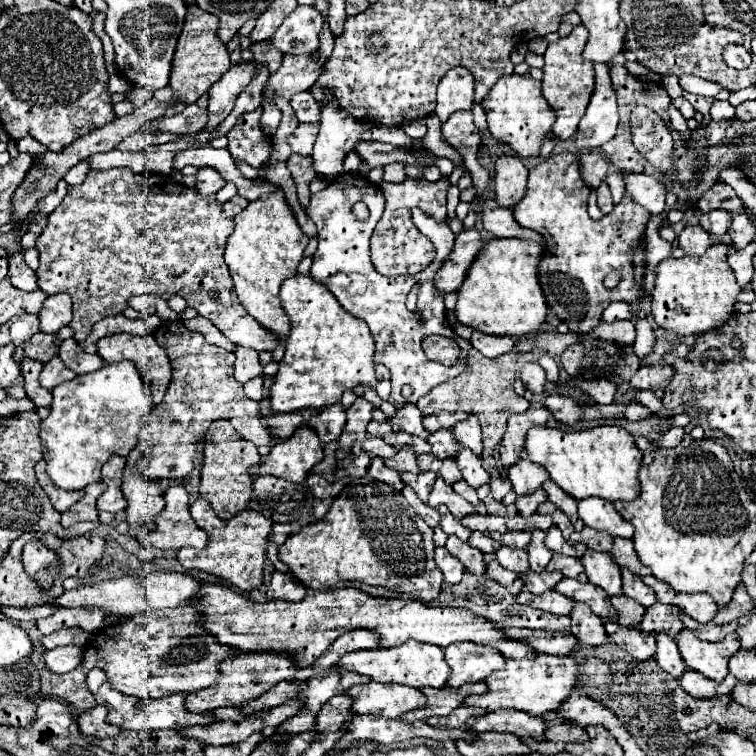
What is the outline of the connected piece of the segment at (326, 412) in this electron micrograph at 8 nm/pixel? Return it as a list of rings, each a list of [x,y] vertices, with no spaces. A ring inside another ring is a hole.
[[[336,403],[336,405],[330,405],[330,407],[322,409],[320,413],[312,415],[308,421],[308,427],[318,433],[322,443],[328,443],[328,441],[336,441],[340,437],[344,423],[346,423],[346,409],[340,403]]]

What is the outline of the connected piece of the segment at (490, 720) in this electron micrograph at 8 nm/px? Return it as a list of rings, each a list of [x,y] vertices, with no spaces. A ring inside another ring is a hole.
[[[500,709],[494,713],[486,713],[484,717],[476,717],[470,721],[470,729],[476,733],[486,731],[504,731],[504,733],[516,733],[518,737],[532,737],[542,741],[546,735],[546,723],[542,717],[534,717],[524,711],[516,709]]]

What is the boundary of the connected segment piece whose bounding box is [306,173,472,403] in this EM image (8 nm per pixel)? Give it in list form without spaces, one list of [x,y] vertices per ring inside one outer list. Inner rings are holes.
[[[344,173],[340,179],[334,179],[324,191],[312,195],[306,213],[316,223],[316,229],[318,229],[318,249],[314,253],[310,275],[316,281],[324,283],[348,313],[368,323],[370,333],[376,341],[374,361],[386,365],[392,375],[392,397],[390,399],[394,399],[396,403],[408,403],[408,401],[416,403],[434,385],[446,379],[452,379],[468,369],[468,351],[472,349],[472,345],[462,339],[458,339],[458,343],[464,353],[460,355],[460,363],[456,363],[454,367],[444,367],[442,363],[430,361],[426,355],[422,355],[424,335],[430,335],[430,333],[440,333],[448,337],[454,335],[444,317],[444,307],[442,307],[444,299],[436,295],[434,281],[432,281],[435,274],[440,271],[440,267],[444,265],[446,257],[452,253],[454,239],[456,239],[456,235],[450,231],[446,221],[438,223],[432,217],[424,215],[420,209],[414,211],[415,226],[422,234],[430,238],[434,245],[435,242],[438,243],[438,257],[430,264],[429,271],[427,271],[429,274],[426,273],[427,268],[422,273],[408,275],[408,277],[384,277],[376,271],[376,267],[370,261],[370,238],[374,227],[384,213],[384,197],[378,185],[370,183],[364,175]],[[358,201],[364,201],[370,209],[370,217],[366,221],[358,221],[352,215],[352,205]],[[414,283],[422,283],[420,297],[418,297],[418,311],[408,311],[406,297]],[[436,301],[440,303],[440,309],[434,309]],[[402,385],[412,387],[412,395],[408,399],[402,397],[400,393]]]

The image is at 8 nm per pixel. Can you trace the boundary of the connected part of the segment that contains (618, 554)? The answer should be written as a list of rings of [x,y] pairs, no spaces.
[[[616,537],[610,553],[612,553],[614,561],[618,561],[620,567],[628,567],[628,569],[632,569],[632,573],[636,573],[640,577],[648,575],[648,569],[644,565],[640,565],[640,559],[636,557],[636,551],[634,551],[634,545],[630,539]]]

